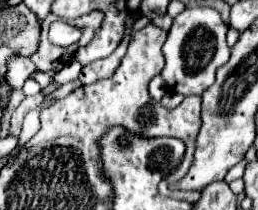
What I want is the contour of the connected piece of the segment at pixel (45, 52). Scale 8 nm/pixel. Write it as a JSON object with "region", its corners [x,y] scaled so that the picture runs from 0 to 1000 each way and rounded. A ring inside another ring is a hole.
{"region":[[[182,81],[159,110],[159,176],[151,176],[151,233],[120,262],[120,290],[143,310],[151,338],[198,338],[198,329],[236,329],[252,310],[252,290],[275,271],[267,252],[252,252],[244,224],[213,224],[190,205],[182,186],[182,138],[190,119],[213,100],[221,81]],[[252,262],[252,281],[244,281]]]}

